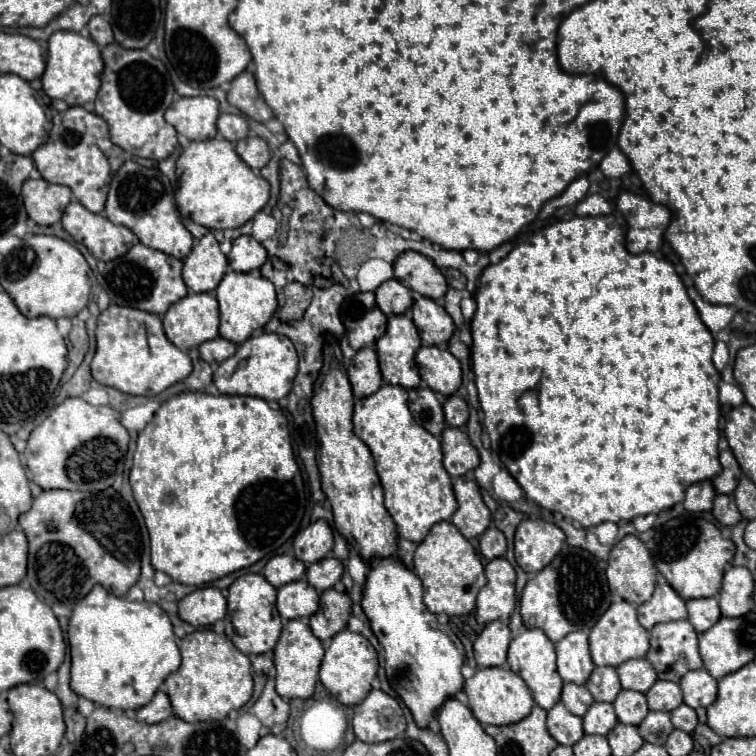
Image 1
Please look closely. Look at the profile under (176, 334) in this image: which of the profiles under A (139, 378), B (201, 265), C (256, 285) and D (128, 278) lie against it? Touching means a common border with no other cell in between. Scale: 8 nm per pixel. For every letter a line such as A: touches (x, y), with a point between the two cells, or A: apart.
A: touches (172, 343)
B: touches (200, 292)
C: touches (218, 311)
D: touches (176, 301)

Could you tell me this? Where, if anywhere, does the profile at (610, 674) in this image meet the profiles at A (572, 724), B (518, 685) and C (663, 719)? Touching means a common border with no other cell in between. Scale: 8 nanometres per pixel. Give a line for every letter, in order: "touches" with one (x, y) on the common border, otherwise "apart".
A: apart
B: apart
C: apart

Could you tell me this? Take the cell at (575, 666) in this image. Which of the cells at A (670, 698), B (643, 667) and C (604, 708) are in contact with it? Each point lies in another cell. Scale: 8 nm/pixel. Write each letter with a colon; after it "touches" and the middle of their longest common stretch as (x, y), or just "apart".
A: apart
B: apart
C: apart

